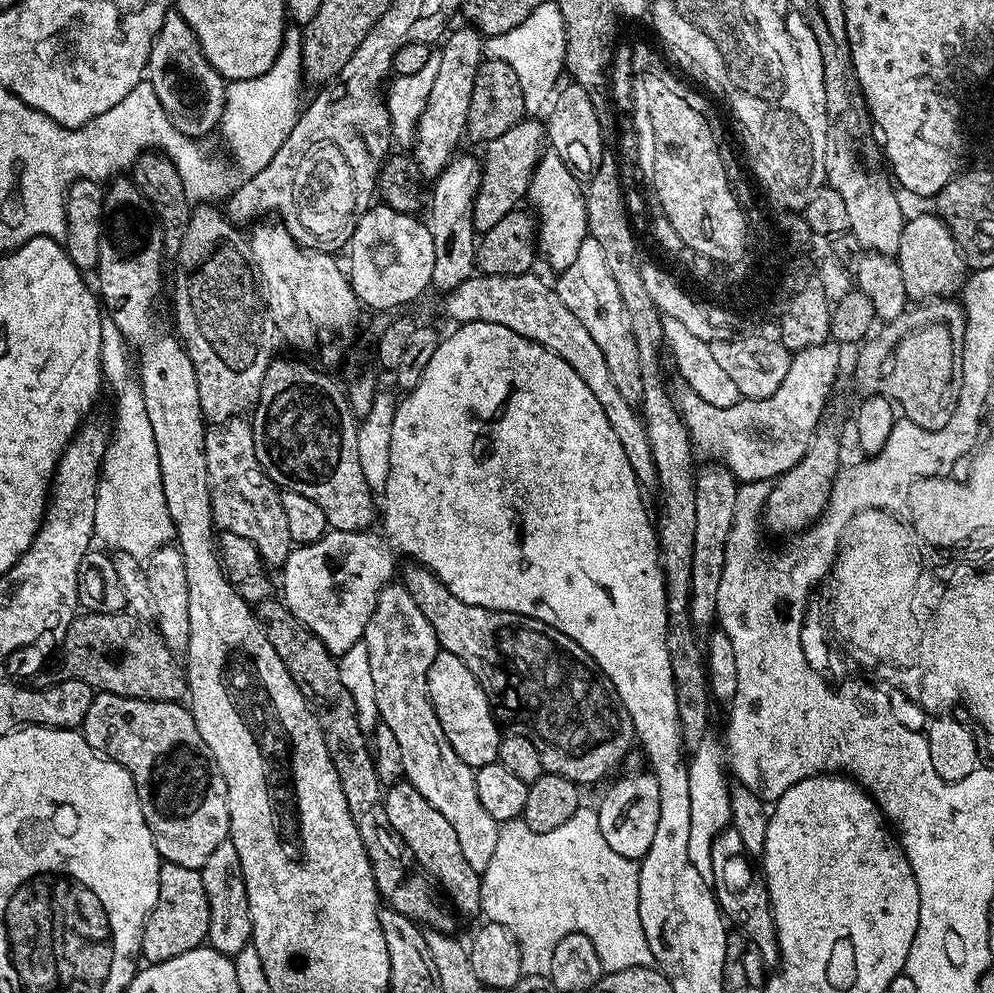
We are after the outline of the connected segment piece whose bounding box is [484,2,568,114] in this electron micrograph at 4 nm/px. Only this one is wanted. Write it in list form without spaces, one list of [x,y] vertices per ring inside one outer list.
[[[546,2],[538,6],[538,10],[534,10],[534,14],[526,18],[526,22],[518,22],[514,30],[487,37],[484,40],[484,56],[490,60],[506,62],[506,66],[510,66],[514,74],[518,74],[525,113],[536,114],[540,107],[543,109],[553,99],[557,91],[556,79],[559,78],[560,72],[562,76],[565,71],[564,55],[567,41],[566,26],[558,6],[555,2]]]

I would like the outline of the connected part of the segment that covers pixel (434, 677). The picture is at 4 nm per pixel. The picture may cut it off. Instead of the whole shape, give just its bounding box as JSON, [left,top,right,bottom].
[428,651,502,769]

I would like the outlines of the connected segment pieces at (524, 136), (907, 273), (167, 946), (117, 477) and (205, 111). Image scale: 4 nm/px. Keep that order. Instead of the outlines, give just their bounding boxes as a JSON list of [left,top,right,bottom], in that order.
[[472,118,546,233],[895,211,966,302],[140,863,210,964],[94,327,173,558],[147,10,226,138]]

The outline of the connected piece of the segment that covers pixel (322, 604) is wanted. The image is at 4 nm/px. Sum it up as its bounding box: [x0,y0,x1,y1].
[282,540,364,654]

